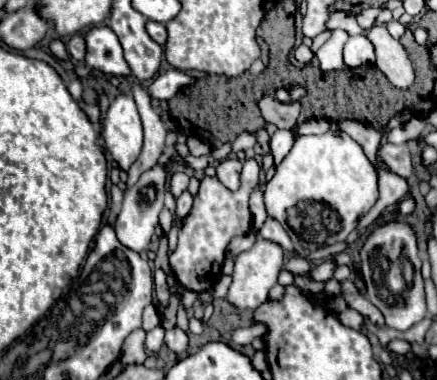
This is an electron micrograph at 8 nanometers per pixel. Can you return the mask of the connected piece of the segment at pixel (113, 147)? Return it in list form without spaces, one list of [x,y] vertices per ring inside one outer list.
[[[117,97],[115,103],[111,103],[105,117],[103,139],[111,157],[127,171],[139,157],[143,145],[143,127],[133,99]]]

